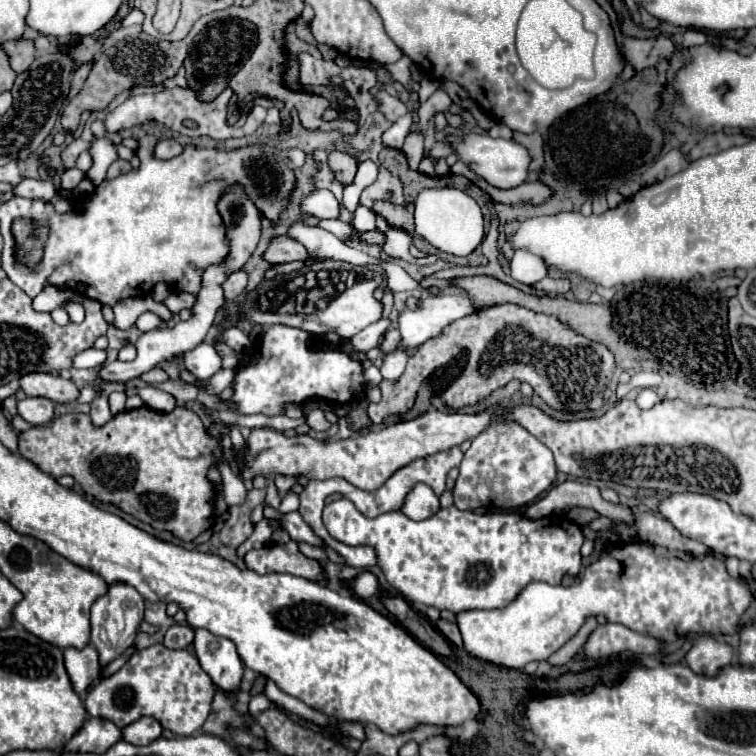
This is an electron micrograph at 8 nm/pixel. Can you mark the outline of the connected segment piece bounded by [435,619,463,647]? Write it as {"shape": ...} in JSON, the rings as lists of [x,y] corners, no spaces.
{"shape":[[[439,619],[437,623],[437,629],[451,641],[451,643],[455,643],[457,647],[463,647],[463,641],[461,641],[461,631],[459,631],[459,627],[455,625],[455,623],[449,623],[449,621],[443,621],[443,619]]]}

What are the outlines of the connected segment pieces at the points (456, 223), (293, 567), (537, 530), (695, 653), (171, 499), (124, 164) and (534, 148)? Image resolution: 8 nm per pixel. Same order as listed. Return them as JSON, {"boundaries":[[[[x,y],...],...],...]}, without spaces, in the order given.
{"boundaries":[[[[423,189],[415,201],[415,235],[441,253],[465,257],[483,241],[483,215],[475,199],[459,189]]],[[[295,541],[285,545],[265,545],[261,549],[251,549],[245,555],[245,563],[249,569],[257,573],[289,573],[297,577],[305,577],[309,581],[323,583],[323,571],[319,561],[307,559]]],[[[335,499],[323,509],[323,525],[333,539],[357,547],[369,545],[377,553],[377,567],[383,571],[387,583],[401,593],[407,601],[415,605],[435,607],[439,611],[447,609],[453,613],[471,609],[499,609],[509,605],[517,593],[531,581],[545,581],[549,585],[559,585],[563,575],[577,575],[581,569],[581,529],[569,519],[527,519],[519,513],[497,511],[477,515],[471,511],[459,511],[457,507],[439,509],[435,515],[423,521],[411,521],[401,511],[389,511],[375,519],[369,519],[353,507],[349,499]]],[[[699,637],[695,639],[693,647],[685,655],[685,663],[699,675],[715,675],[721,667],[729,665],[733,659],[733,649],[717,641],[713,637]]],[[[149,407],[131,409],[115,415],[101,427],[93,425],[91,417],[85,413],[67,411],[47,425],[31,427],[19,433],[19,453],[55,479],[71,475],[81,485],[81,489],[95,499],[111,503],[159,531],[171,531],[183,541],[193,541],[215,523],[211,505],[215,487],[207,481],[205,475],[213,461],[219,461],[223,453],[219,443],[205,433],[201,419],[185,407],[175,407],[171,413],[155,411]]],[[[117,159],[117,161],[113,161],[113,165],[109,167],[107,177],[109,177],[109,179],[113,179],[113,177],[117,177],[117,175],[121,175],[121,173],[127,173],[129,169],[131,169],[129,161],[125,161],[125,159]]],[[[515,133],[515,141],[519,141],[523,147],[529,149],[529,155],[533,159],[533,169],[541,169],[543,167],[543,139],[539,133]]]]}

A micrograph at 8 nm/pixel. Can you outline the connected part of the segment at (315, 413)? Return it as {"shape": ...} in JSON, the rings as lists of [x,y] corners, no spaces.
{"shape":[[[313,409],[305,415],[305,421],[307,425],[313,429],[313,431],[327,431],[329,429],[329,423],[327,419],[323,417],[323,411],[321,409]]]}

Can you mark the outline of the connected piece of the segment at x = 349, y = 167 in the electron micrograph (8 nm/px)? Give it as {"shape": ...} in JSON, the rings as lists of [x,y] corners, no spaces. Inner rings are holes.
{"shape":[[[333,151],[333,153],[329,153],[329,169],[335,173],[335,179],[347,187],[355,179],[357,161],[343,151]]]}

